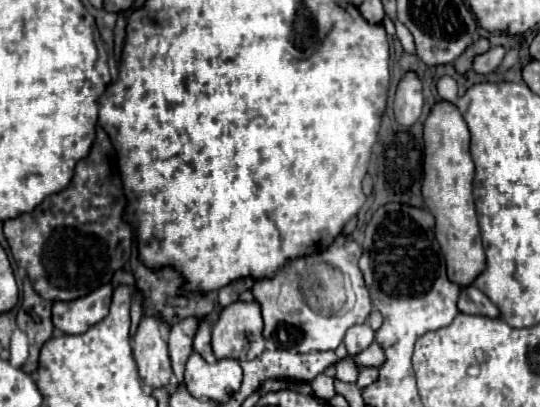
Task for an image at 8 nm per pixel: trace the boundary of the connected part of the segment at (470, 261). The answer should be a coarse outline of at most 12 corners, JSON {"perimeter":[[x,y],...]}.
{"perimeter":[[441,100],[423,126],[423,200],[447,276],[485,268],[471,134]]}

